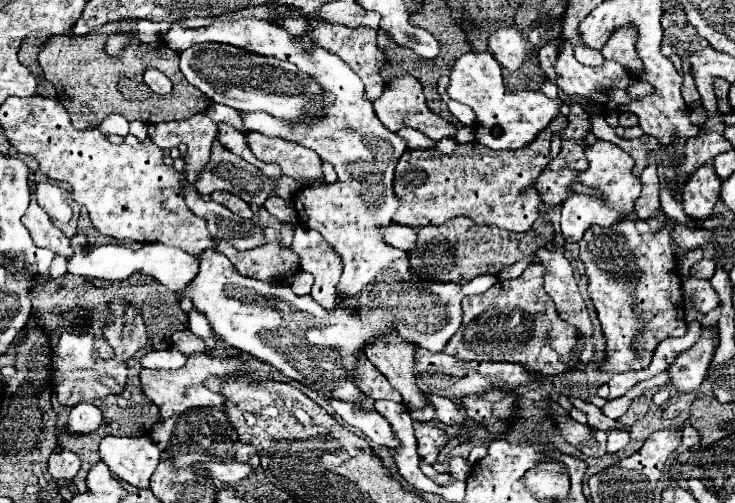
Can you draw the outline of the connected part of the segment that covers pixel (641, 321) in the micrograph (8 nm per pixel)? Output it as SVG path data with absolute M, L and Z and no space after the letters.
M664 212L656 214L650 220L620 220L610 228L592 226L584 232L580 240L580 260L586 266L588 274L588 294L596 306L598 320L602 324L602 334L606 340L606 356L600 364L600 372L626 372L626 370L642 370L650 364L652 352L660 340L668 336L684 336L686 322L684 322L684 300L680 292L680 278L674 258L674 246L682 250L694 250L704 246L704 232L698 228L686 226L670 226L668 216Z

